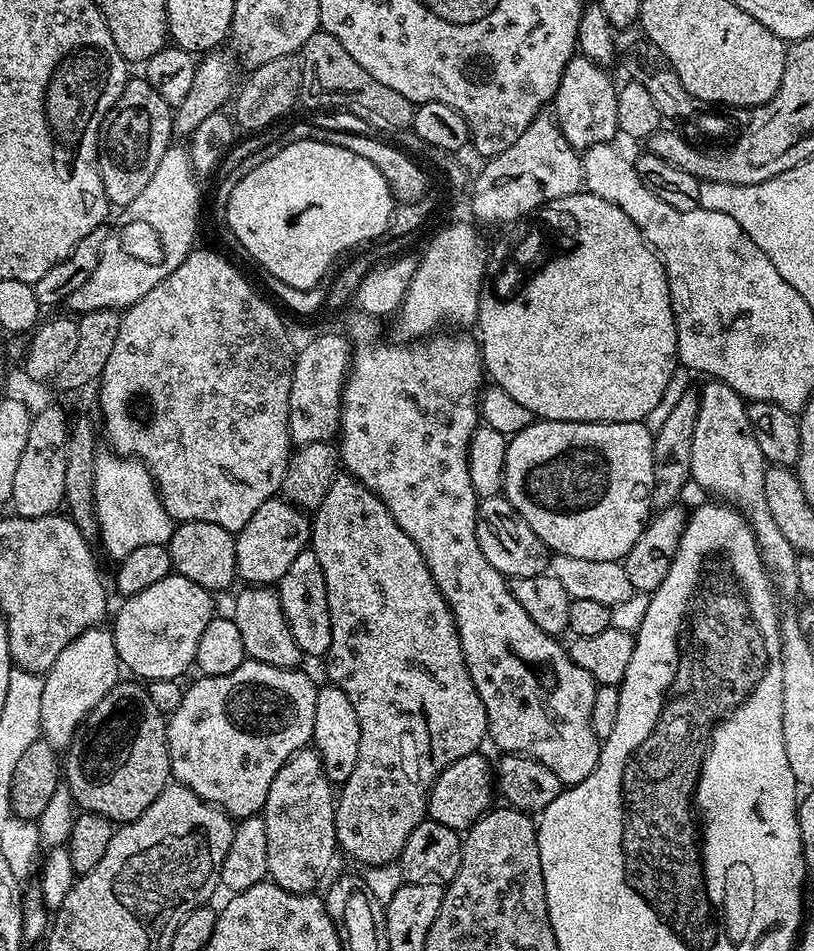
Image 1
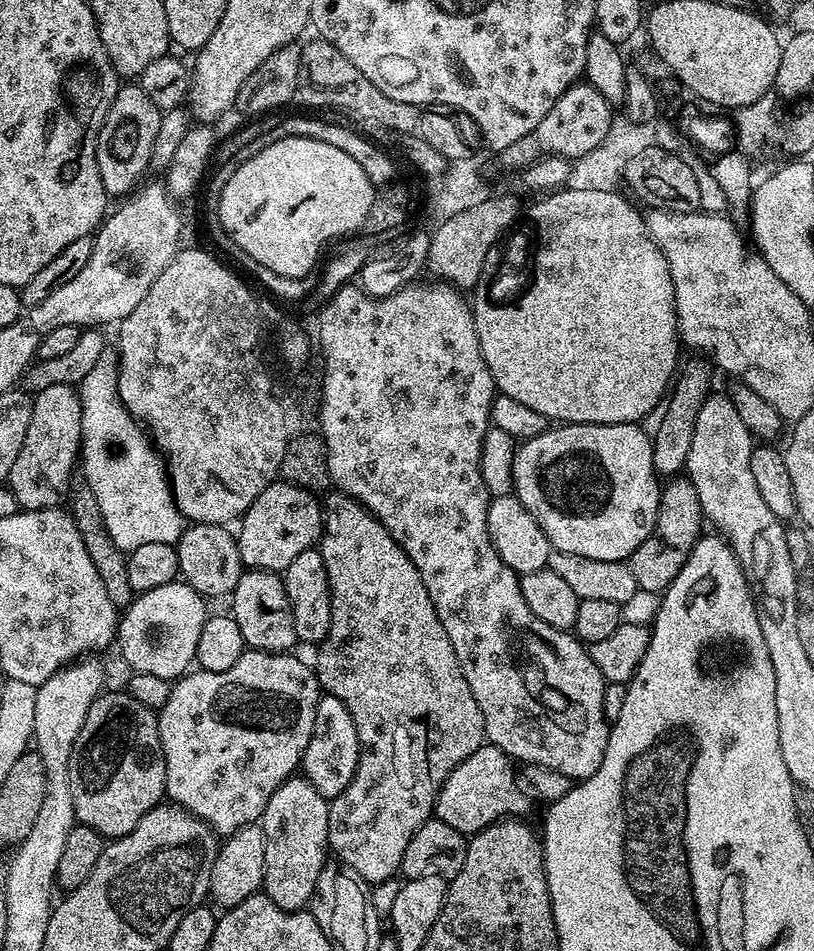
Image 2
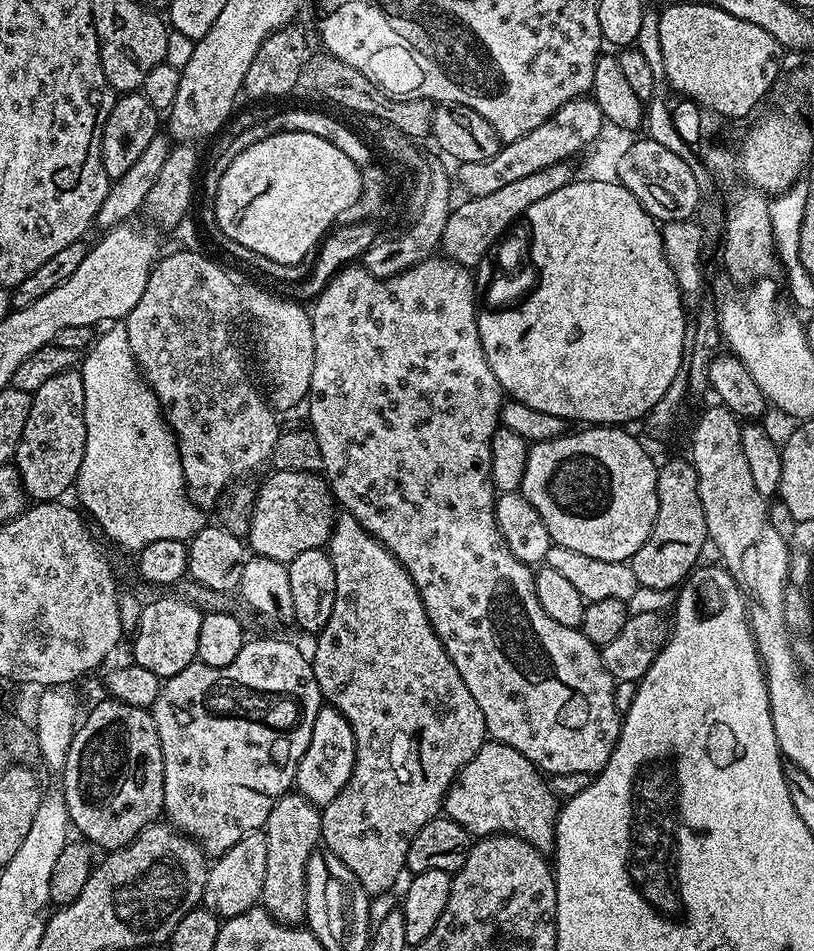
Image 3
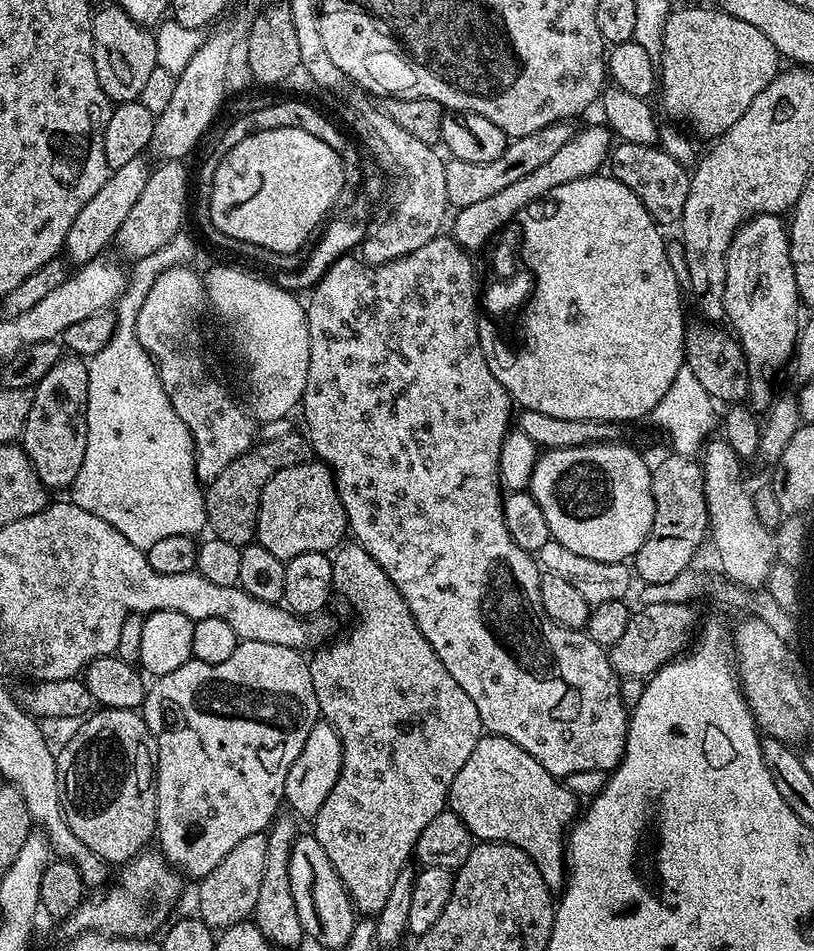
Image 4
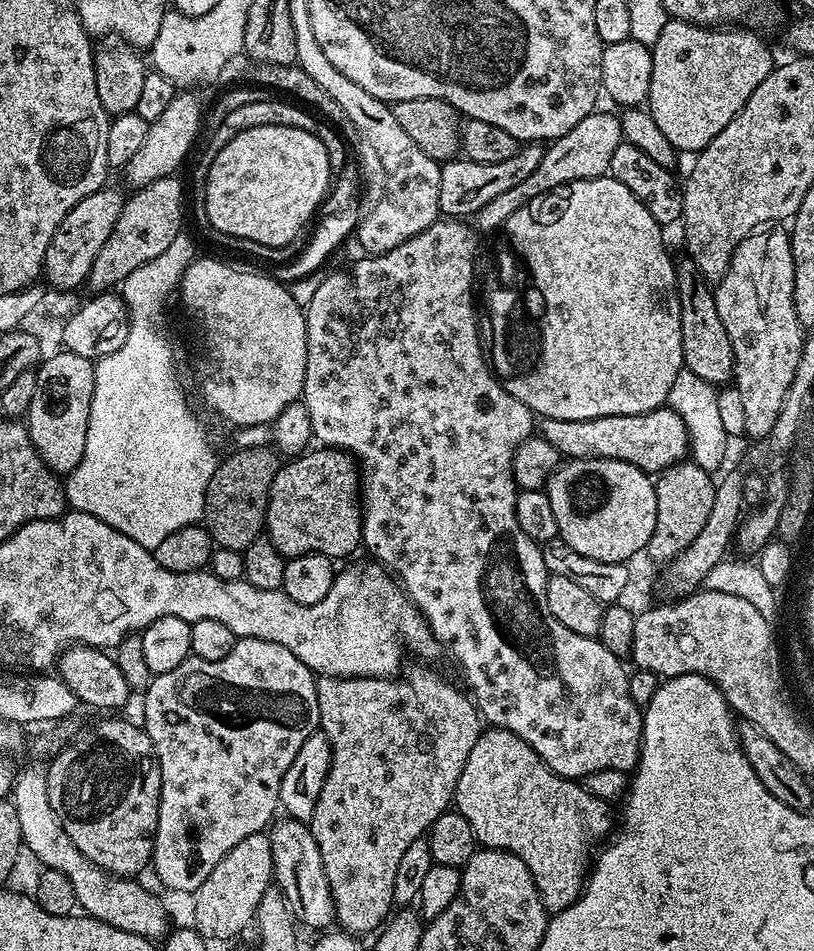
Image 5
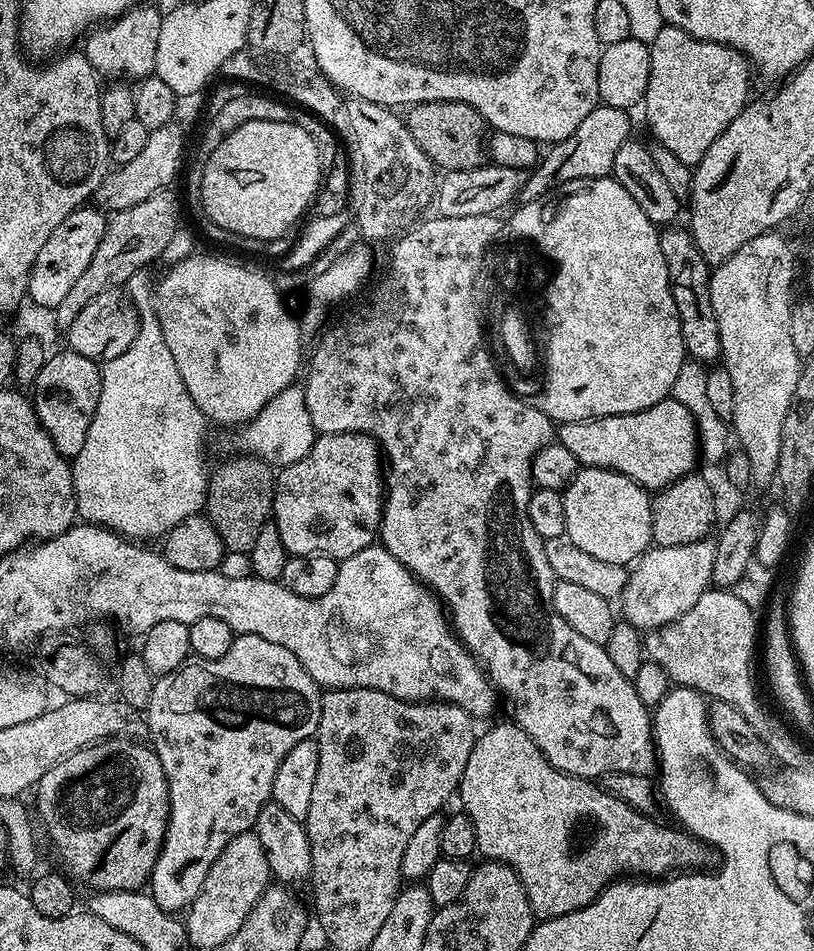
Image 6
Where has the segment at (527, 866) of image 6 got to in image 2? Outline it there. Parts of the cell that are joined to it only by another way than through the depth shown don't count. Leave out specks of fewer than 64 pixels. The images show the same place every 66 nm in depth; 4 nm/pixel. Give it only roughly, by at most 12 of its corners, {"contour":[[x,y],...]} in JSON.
{"contour":[[485,742],[450,770],[435,819],[475,834],[527,817],[512,757]]}

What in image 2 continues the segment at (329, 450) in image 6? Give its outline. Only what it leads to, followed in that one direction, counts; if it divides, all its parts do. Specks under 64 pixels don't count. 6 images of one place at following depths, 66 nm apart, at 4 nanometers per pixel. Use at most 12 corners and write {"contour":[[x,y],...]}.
{"contour":[[277,479],[238,521],[245,569],[283,573],[317,547],[315,491]]}

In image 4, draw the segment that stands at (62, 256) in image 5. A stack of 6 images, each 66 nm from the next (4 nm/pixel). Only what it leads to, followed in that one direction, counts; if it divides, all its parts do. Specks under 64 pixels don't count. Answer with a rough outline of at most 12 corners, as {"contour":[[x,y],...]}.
{"contour":[[144,156],[78,210],[63,255],[89,264],[115,241],[150,179]]}

